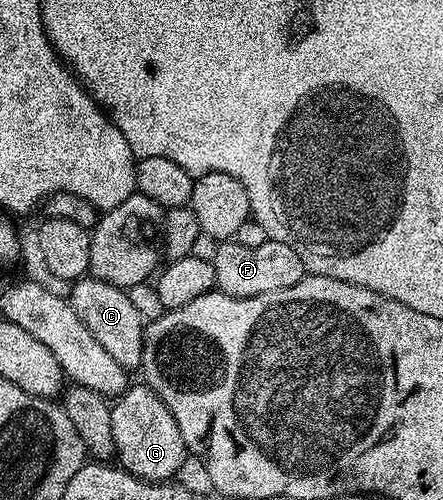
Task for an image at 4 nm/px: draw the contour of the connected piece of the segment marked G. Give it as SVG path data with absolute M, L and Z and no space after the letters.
M146 384L128 385L127 389L114 399L111 406L111 439L115 445L114 457L119 457L116 458L118 465L147 482L166 482L174 479L175 473L183 466L183 457L188 457L189 454L181 436L181 428L177 428L177 420L173 420L173 412L169 412L166 404Z

